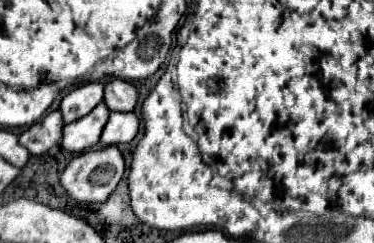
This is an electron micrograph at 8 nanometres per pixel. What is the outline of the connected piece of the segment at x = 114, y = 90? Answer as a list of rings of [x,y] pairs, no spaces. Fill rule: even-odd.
[[[111,80],[105,84],[105,104],[109,110],[117,112],[131,112],[137,104],[139,92],[127,80]]]

